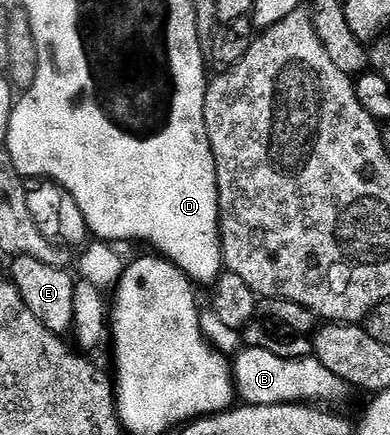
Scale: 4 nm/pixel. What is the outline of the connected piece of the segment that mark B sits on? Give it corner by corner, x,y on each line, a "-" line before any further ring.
244,347
231,360
232,382
236,384
236,394
247,406
278,405
279,403
307,403
309,405
336,405
350,394
350,388
342,377
334,377
326,365
322,365
314,357
304,359
287,359
275,356
260,347

